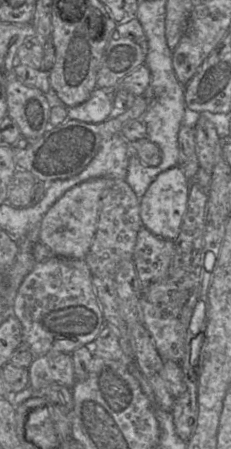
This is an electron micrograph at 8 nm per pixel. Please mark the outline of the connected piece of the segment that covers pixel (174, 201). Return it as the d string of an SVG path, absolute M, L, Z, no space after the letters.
M177 165L157 175L140 199L140 217L144 227L158 237L175 240L187 210L190 181Z

